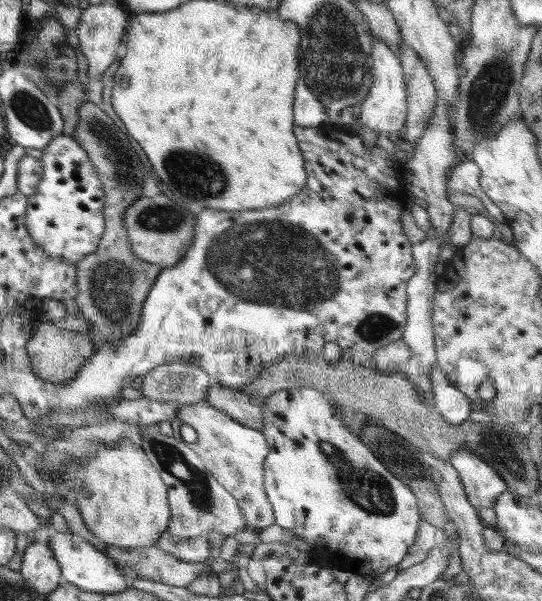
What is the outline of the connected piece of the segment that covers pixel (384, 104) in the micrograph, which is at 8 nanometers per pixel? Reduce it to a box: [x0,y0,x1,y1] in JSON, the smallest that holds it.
[357,36,407,134]

